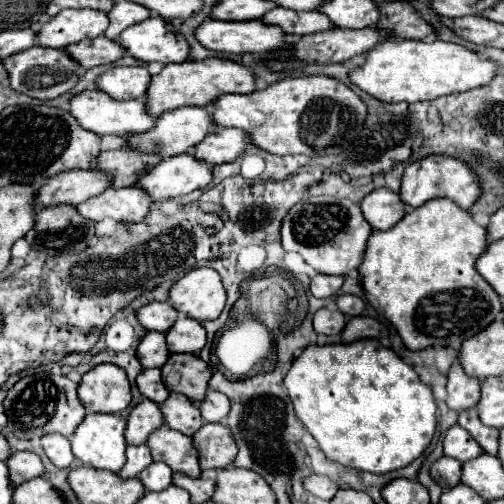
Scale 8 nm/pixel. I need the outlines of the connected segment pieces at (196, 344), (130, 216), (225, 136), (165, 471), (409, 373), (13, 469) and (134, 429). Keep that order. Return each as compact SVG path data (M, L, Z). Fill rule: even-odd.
M180 316L174 326L166 332L168 352L190 352L198 354L206 344L206 330L200 322Z
M134 184L128 188L108 188L108 192L102 192L94 200L88 200L76 208L84 218L94 222L104 218L114 218L118 222L142 222L152 204L152 196Z
M222 126L216 128L212 134L208 134L192 150L192 154L210 164L224 164L224 162L234 162L250 146L252 146L252 138L248 136L248 132L242 132L240 128Z
M152 462L138 478L146 490L164 490L172 484L172 470L162 462Z
M356 340L352 344L310 344L292 362L284 386L294 404L296 418L318 440L328 460L374 474L386 474L408 466L430 444L436 430L436 402L432 390L390 348L378 340Z
M14 452L6 460L6 466L8 466L8 472L10 472L12 484L16 484L16 486L30 480L30 478L44 474L42 460L32 452Z
M142 400L138 402L130 416L128 416L128 424L126 424L126 442L128 444L144 444L148 440L148 436L160 428L164 422L162 422L162 416L160 416L160 410L158 406L152 402L152 400Z

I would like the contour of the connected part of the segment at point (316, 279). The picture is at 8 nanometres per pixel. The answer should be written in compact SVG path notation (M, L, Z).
M314 274L310 280L310 292L316 298L328 298L336 296L344 278L342 276L328 276L328 274Z

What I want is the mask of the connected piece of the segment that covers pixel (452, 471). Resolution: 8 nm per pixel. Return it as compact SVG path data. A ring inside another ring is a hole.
M442 456L438 458L432 468L430 468L430 478L442 486L444 490L456 486L460 482L460 472L462 472L462 464L454 458L448 458L448 456Z

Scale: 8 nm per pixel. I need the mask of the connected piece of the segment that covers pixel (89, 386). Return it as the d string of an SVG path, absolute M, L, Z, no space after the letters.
M114 364L88 370L78 384L78 398L86 412L120 412L130 404L130 382Z

